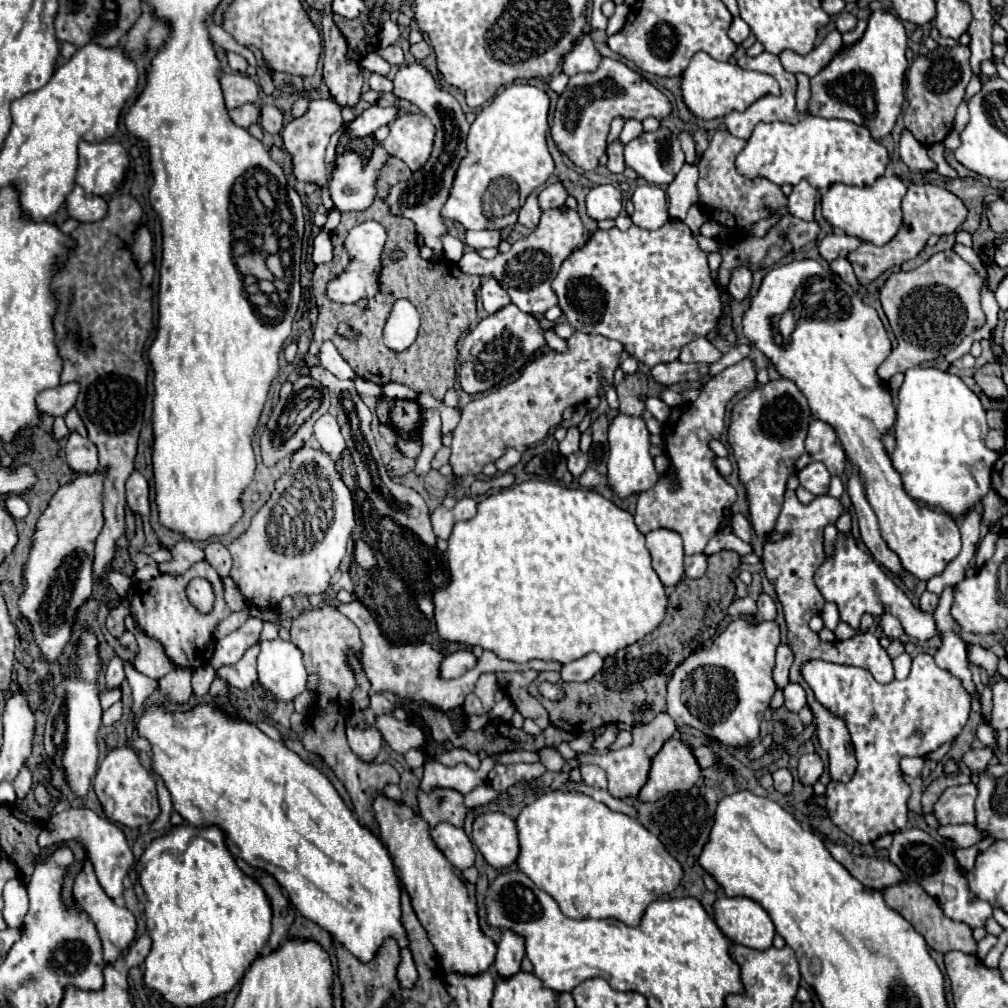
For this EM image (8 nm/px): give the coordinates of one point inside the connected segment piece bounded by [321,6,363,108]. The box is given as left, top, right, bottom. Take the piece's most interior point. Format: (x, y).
(343, 79)

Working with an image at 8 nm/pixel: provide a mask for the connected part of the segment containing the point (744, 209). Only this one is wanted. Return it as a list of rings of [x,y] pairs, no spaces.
[[[717,130],[709,142],[709,148],[703,152],[703,158],[699,162],[699,206],[709,214],[711,220],[719,222],[727,228],[727,238],[735,236],[735,220],[737,220],[737,236],[765,236],[781,216],[787,212],[787,196],[783,194],[781,186],[757,178],[757,180],[745,180],[735,168],[735,158],[741,148],[745,148],[745,140],[731,136],[727,130]]]

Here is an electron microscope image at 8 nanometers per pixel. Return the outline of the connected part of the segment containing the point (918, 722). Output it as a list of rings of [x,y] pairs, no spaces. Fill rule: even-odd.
[[[917,654],[913,658],[911,674],[905,680],[891,680],[889,684],[879,684],[871,672],[855,668],[855,666],[839,666],[830,662],[807,662],[803,666],[803,676],[807,684],[815,690],[817,700],[827,706],[831,712],[845,718],[847,728],[851,732],[851,740],[857,752],[857,772],[847,784],[829,782],[827,796],[817,796],[815,802],[829,810],[831,820],[847,832],[853,840],[861,844],[875,842],[883,834],[895,834],[907,824],[907,798],[909,798],[909,786],[905,784],[901,770],[899,770],[899,758],[901,756],[925,756],[927,752],[937,750],[941,744],[953,740],[963,726],[967,724],[969,712],[971,712],[971,696],[965,692],[965,686],[957,676],[953,676],[949,670],[937,668],[931,654]],[[939,690],[945,690],[945,694],[939,694]]]

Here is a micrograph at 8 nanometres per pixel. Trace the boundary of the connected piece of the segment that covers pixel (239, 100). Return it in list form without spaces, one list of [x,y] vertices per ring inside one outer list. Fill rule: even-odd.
[[[223,74],[221,88],[229,110],[241,104],[259,100],[259,86],[249,76],[243,76],[243,74]]]

